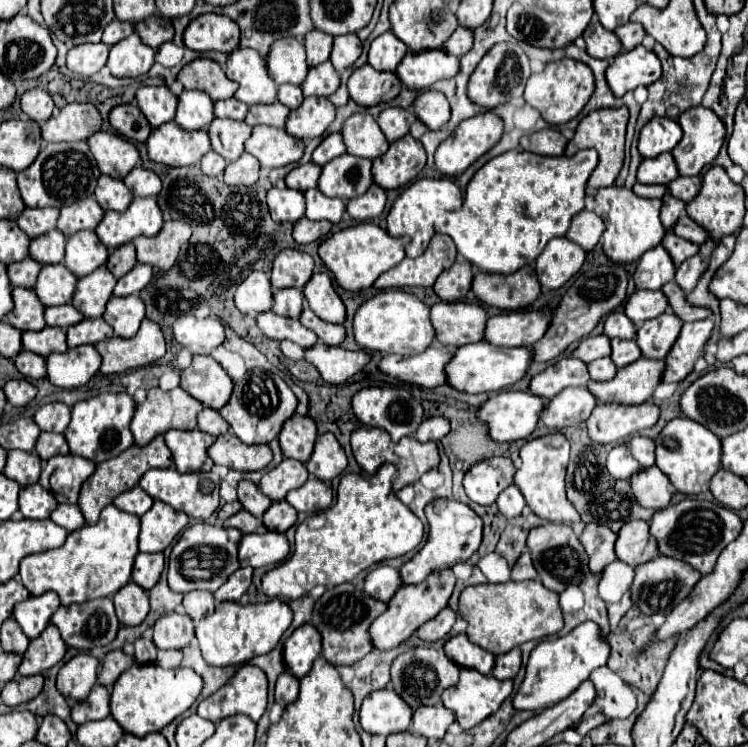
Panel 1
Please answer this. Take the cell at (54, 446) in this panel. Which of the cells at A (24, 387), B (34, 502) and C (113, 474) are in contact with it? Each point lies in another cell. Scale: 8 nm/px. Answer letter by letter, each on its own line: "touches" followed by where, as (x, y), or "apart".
A: apart
B: apart
C: apart

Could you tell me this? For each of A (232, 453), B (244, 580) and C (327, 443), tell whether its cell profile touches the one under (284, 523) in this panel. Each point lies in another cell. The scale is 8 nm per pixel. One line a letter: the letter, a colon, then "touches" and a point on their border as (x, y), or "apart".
A: apart
B: apart
C: apart

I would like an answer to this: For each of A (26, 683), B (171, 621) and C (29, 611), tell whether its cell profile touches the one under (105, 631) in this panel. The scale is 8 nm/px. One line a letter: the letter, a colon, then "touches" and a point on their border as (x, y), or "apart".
A: apart
B: apart
C: touches (53, 614)

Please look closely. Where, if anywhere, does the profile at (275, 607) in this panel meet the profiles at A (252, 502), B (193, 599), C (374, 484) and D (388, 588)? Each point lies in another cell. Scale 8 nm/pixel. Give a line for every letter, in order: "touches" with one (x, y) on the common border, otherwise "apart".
A: apart
B: touches (207, 614)
C: touches (278, 596)
D: apart

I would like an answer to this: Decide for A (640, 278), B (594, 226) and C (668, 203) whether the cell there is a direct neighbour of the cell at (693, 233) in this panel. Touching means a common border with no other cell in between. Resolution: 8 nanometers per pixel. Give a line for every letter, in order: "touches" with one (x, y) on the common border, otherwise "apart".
A: apart
B: apart
C: touches (676, 222)

